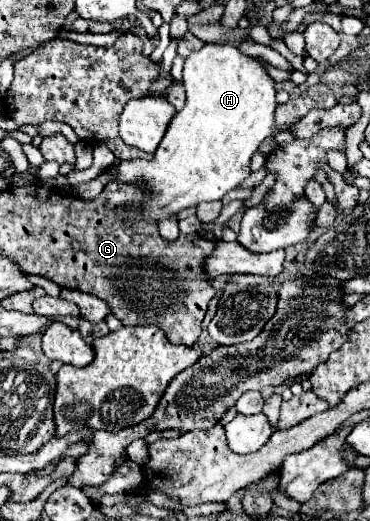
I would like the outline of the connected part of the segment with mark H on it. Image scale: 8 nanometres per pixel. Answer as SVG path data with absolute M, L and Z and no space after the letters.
M204 43L200 51L190 53L184 63L182 85L186 89L186 105L170 121L168 131L154 153L154 159L122 161L118 167L118 181L134 185L142 181L144 189L152 191L152 199L142 203L144 215L152 219L176 215L178 211L198 205L202 201L220 201L228 191L238 189L242 181L250 175L250 157L258 151L260 143L276 131L276 81L258 57L244 55L236 45Z

